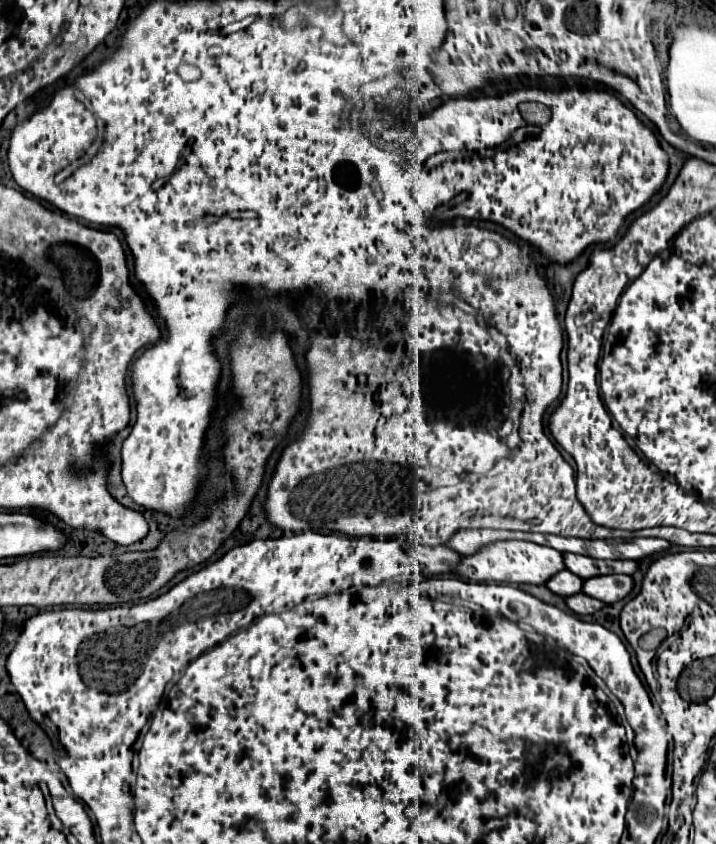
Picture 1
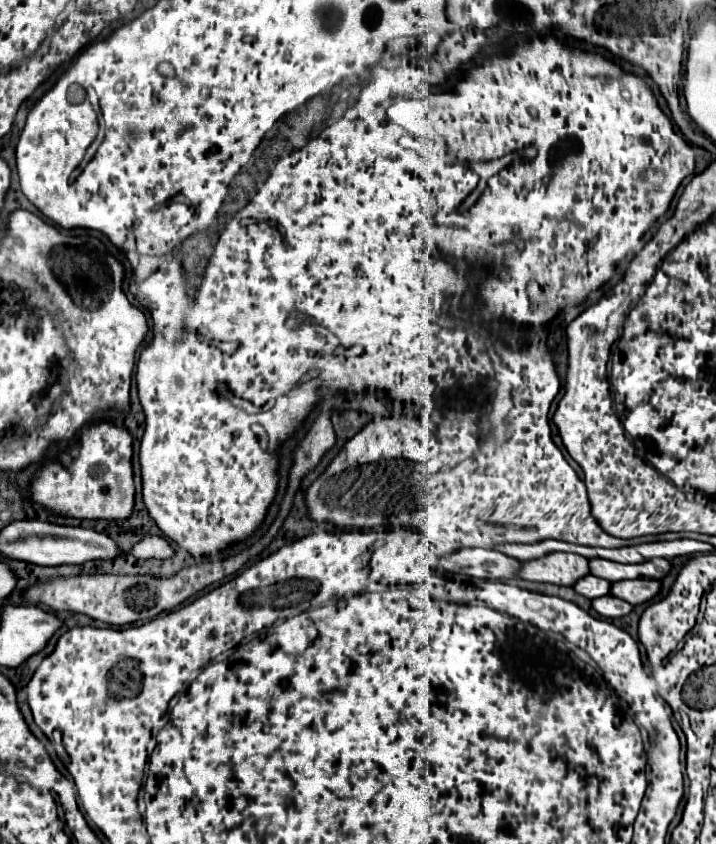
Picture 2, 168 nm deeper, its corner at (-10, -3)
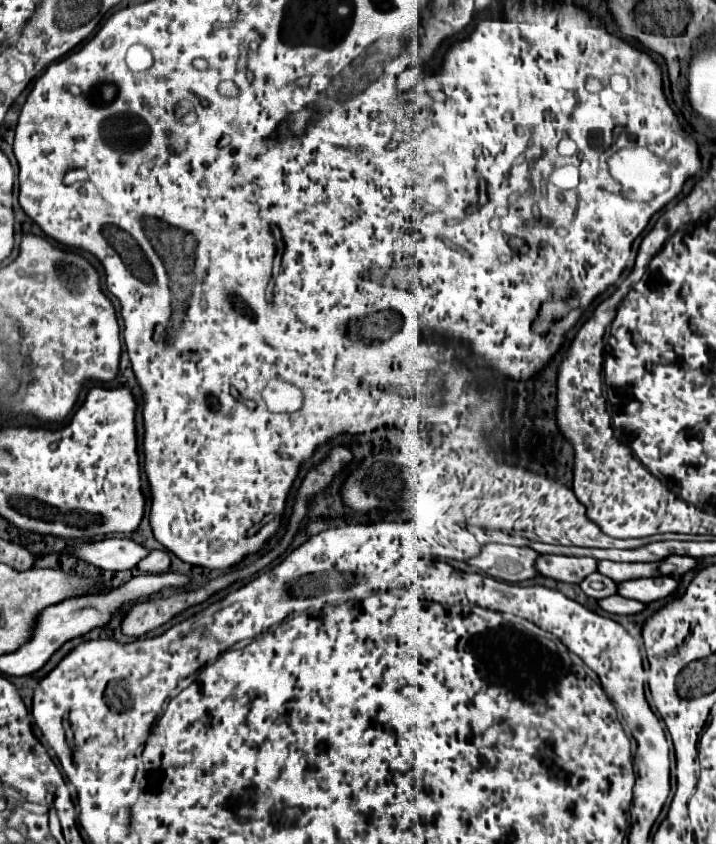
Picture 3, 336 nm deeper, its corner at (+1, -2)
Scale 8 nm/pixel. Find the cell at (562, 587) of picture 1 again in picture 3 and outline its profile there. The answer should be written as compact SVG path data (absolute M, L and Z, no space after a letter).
M591 573L579 583L579 587L587 597L593 597L593 599L603 599L617 593L617 583L611 581L609 577L603 577L601 573Z

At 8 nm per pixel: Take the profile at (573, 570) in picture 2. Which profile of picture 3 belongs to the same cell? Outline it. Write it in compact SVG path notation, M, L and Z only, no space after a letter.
M541 555L535 561L537 575L543 575L555 581L565 581L565 583L581 583L595 569L597 569L597 561L591 557Z

